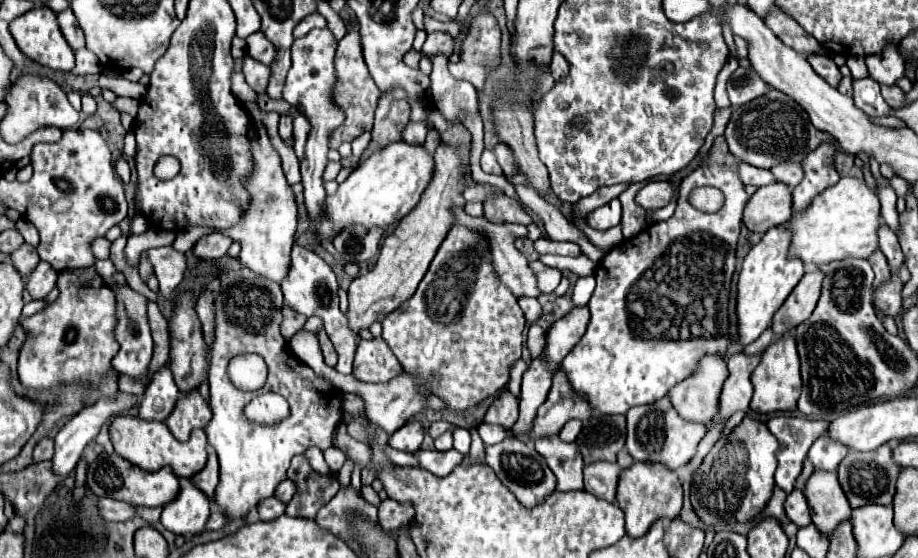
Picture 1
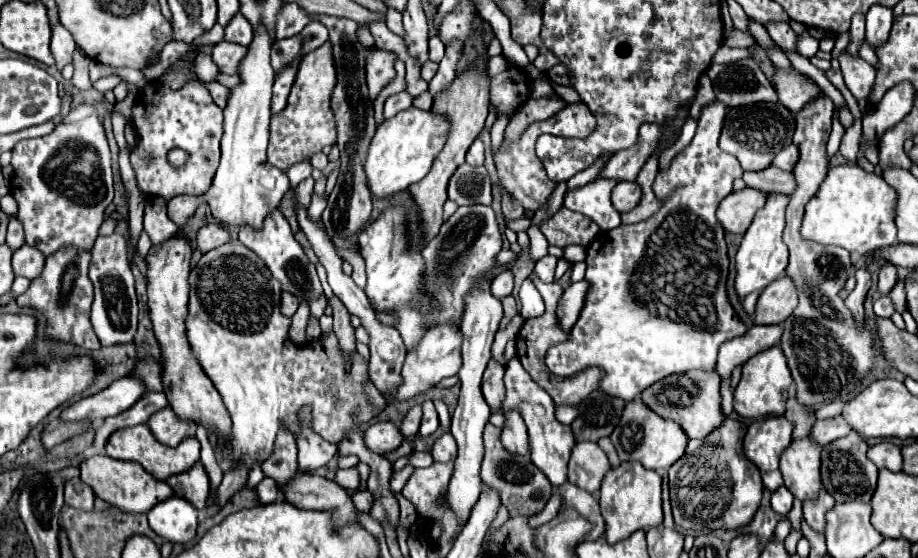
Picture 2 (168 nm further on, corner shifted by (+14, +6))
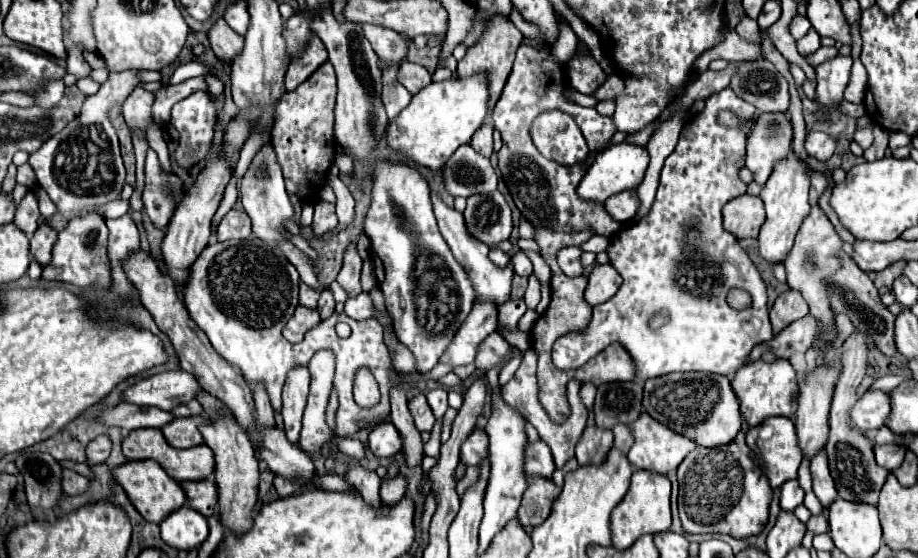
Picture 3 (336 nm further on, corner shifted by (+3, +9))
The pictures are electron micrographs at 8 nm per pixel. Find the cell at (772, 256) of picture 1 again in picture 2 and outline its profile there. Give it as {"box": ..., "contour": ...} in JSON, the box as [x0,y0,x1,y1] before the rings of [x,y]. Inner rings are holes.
{"box":[736,193,788,299],"contour":[[[768,193],[766,205],[756,213],[752,225],[748,227],[738,253],[736,253],[736,291],[744,299],[752,291],[760,291],[768,287],[774,279],[784,273],[788,265],[788,247],[782,241],[784,231],[784,209],[788,205],[788,195],[784,193]]]}

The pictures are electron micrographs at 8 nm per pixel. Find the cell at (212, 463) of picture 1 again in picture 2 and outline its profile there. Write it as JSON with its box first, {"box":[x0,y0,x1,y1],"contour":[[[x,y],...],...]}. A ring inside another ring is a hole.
{"box":[166,463,210,511],"contour":[[[196,463],[192,469],[188,469],[180,475],[168,477],[166,483],[174,489],[174,493],[178,497],[192,503],[198,511],[206,507],[206,501],[210,497],[210,483],[208,483],[208,475],[206,475],[202,463]]]}

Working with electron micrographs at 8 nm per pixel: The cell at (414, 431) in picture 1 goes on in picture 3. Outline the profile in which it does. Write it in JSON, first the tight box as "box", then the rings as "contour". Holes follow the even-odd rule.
{"box":[369,422,403,456],"contour":[[[379,422],[369,434],[369,448],[375,456],[395,456],[403,446],[399,430],[391,422]]]}

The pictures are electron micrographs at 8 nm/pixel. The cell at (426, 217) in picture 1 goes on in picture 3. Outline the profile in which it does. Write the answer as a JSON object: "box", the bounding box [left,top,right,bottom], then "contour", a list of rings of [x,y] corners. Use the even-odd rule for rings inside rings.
{"box":[457,16,523,112],"contour":[[[495,16],[495,20],[489,20],[489,22],[491,24],[487,26],[483,38],[475,46],[471,46],[467,56],[459,62],[457,76],[459,78],[467,78],[467,76],[473,76],[473,74],[485,74],[487,76],[487,82],[489,82],[489,112],[491,112],[495,102],[501,96],[501,90],[503,90],[505,82],[507,82],[507,76],[511,72],[511,66],[513,66],[513,60],[515,60],[515,52],[519,48],[519,42],[521,42],[523,34],[507,18]]]}

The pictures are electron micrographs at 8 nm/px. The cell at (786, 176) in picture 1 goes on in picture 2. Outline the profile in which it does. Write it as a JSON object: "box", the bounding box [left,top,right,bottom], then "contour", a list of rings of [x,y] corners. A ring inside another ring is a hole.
{"box":[772,143,800,171],"contour":[[[792,143],[792,145],[784,147],[784,149],[780,151],[780,155],[776,155],[776,159],[774,159],[774,163],[772,163],[772,165],[780,167],[780,169],[784,169],[784,171],[792,171],[792,169],[794,169],[794,165],[798,163],[798,157],[800,157],[798,147]]]}

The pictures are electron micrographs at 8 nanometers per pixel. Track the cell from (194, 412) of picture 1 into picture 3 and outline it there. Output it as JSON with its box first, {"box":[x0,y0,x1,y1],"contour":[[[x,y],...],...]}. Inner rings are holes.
{"box":[161,416,205,448],"contour":[[[187,416],[187,418],[175,418],[173,422],[165,424],[161,432],[165,434],[165,440],[173,448],[193,448],[203,444],[203,436],[199,434],[199,426],[205,422],[203,416]]]}

